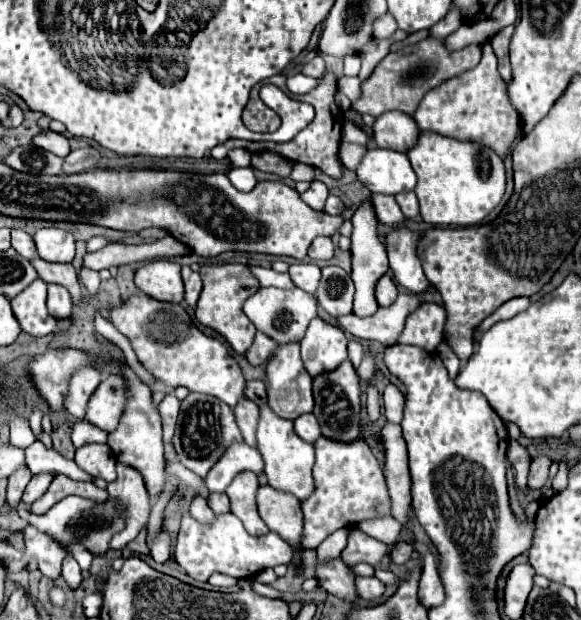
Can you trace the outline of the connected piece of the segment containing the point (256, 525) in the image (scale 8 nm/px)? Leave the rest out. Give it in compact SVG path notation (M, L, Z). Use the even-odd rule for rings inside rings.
M242 472L232 480L232 484L226 490L232 514L236 514L242 520L244 528L252 536L264 536L268 532L268 526L262 522L256 506L258 488L260 488L258 476L254 472Z

